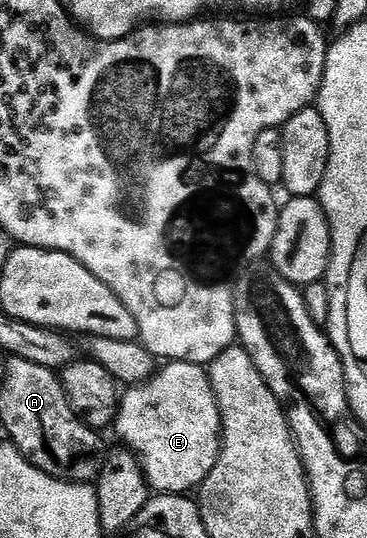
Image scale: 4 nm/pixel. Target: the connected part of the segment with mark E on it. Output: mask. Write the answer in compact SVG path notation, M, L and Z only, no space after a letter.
M166 361L151 380L120 395L116 430L137 455L150 491L182 496L196 491L221 454L221 413L206 367Z

